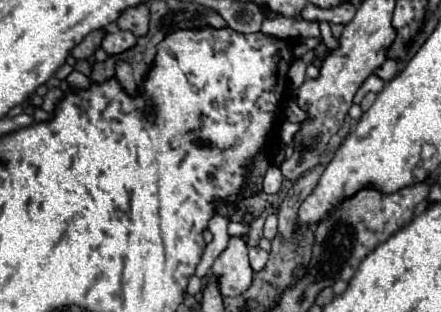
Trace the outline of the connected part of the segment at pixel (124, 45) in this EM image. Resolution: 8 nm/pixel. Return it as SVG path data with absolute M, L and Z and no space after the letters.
M122 29L106 31L106 35L102 39L102 49L108 55L116 55L116 53L122 53L122 51L130 49L134 43L136 43L136 37L130 31L122 31Z

